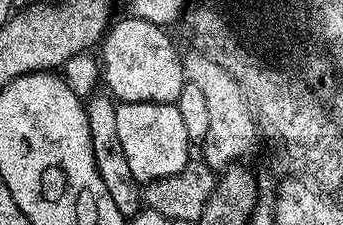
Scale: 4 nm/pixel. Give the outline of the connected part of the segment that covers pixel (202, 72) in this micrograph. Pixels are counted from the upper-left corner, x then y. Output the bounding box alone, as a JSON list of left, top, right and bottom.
[182,51,260,171]

